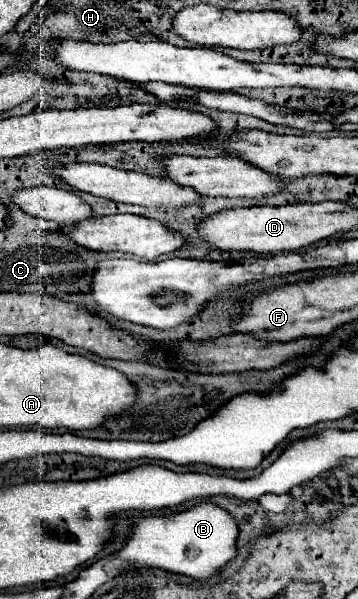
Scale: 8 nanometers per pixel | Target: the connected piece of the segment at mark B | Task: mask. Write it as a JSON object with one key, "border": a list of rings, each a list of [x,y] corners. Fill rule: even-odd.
{"border":[[[203,501],[175,515],[151,515],[133,519],[131,533],[121,551],[125,551],[125,556],[138,556],[140,561],[143,559],[143,565],[161,567],[171,573],[189,575],[193,579],[207,579],[235,557],[237,535],[239,529],[233,517],[219,505]]]}

